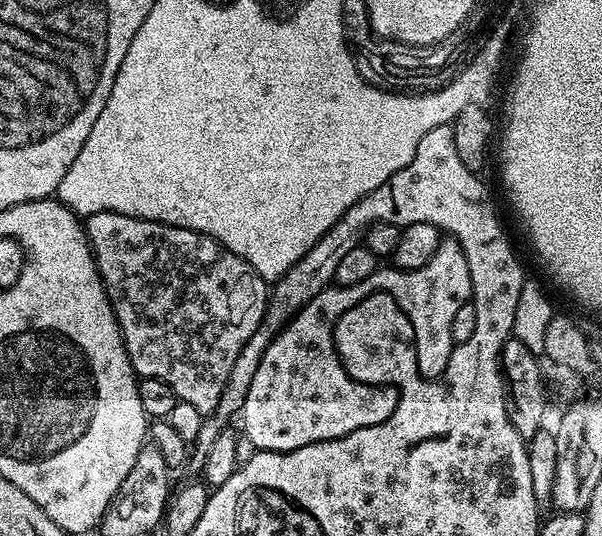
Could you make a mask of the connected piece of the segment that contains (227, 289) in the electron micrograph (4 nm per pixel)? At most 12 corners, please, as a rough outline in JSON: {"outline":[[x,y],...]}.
{"outline":[[86,216],[136,376],[205,417],[268,280],[193,229]]}

